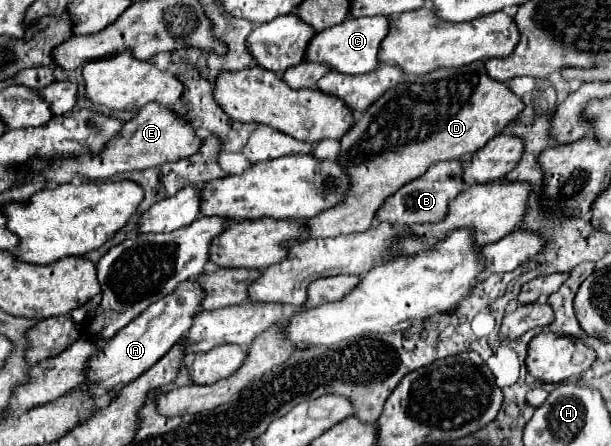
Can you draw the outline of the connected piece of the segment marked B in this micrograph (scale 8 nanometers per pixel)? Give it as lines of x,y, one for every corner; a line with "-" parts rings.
451,160
451,162
439,162
433,164
423,176
407,182
403,188
399,188
377,212
377,220
387,220
393,224
409,226
409,224
435,224
445,220
449,212
449,202
455,200
463,190
465,190
465,180
463,180
463,162
461,160

